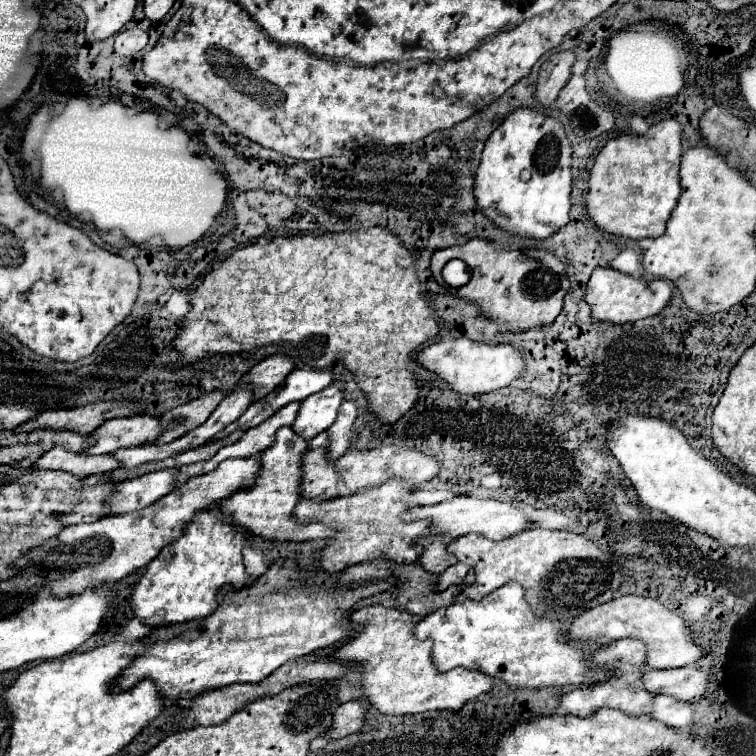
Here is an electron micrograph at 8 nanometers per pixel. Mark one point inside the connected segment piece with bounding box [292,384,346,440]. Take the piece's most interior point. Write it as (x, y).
(318, 412)

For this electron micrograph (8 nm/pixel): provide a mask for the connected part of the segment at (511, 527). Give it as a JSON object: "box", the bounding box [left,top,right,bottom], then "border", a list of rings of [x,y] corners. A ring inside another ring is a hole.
{"box":[404,496,530,540],"border":[[[458,496],[450,502],[440,502],[434,506],[418,506],[410,512],[404,512],[404,520],[432,520],[432,528],[444,536],[466,536],[472,532],[484,534],[490,540],[504,540],[508,536],[516,536],[530,528],[530,516],[512,500],[498,500],[498,498],[472,498],[472,496]]]}

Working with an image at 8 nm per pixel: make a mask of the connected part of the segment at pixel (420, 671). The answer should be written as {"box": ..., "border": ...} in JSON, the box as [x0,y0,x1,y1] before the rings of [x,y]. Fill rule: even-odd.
{"box":[334,606,496,714],"border":[[[364,606],[350,614],[350,620],[356,624],[364,624],[360,628],[360,634],[356,634],[346,646],[334,652],[336,658],[342,660],[356,660],[364,664],[364,676],[362,676],[362,690],[368,696],[368,700],[382,712],[382,714],[418,714],[426,710],[460,710],[468,700],[490,692],[496,684],[496,678],[468,670],[468,668],[452,668],[448,672],[440,672],[432,660],[432,640],[418,640],[414,636],[414,614],[400,610],[400,608],[386,608],[386,606]]]}

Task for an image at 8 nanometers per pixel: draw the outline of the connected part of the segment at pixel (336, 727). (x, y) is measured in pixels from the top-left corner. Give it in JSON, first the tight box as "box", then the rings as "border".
{"box":[326,700,366,738],"border":[[[352,700],[346,704],[340,704],[338,710],[334,712],[334,722],[326,730],[328,738],[344,738],[346,734],[354,734],[364,726],[364,716],[366,708],[360,700]]]}

